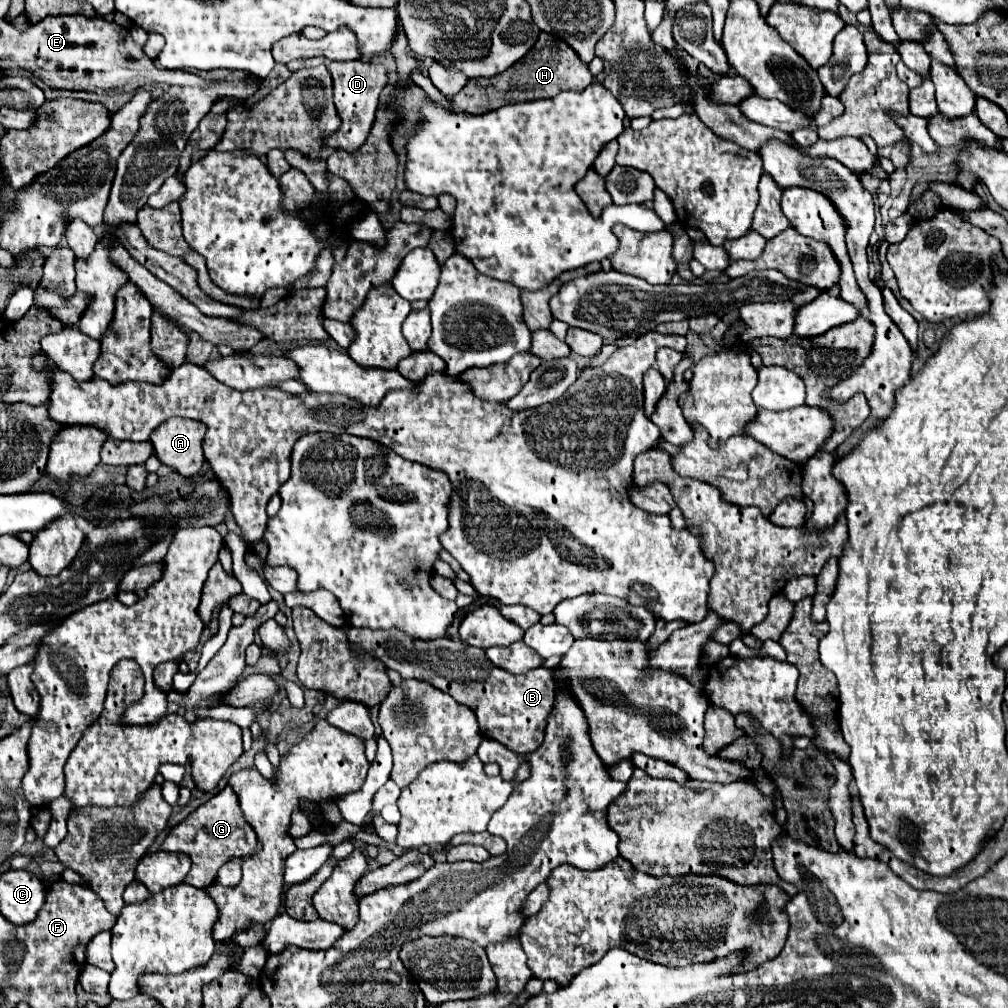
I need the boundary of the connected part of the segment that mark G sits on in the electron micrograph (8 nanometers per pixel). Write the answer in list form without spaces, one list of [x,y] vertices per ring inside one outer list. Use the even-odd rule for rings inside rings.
[[[225,786],[219,794],[215,794],[211,800],[201,804],[197,810],[193,810],[181,824],[177,824],[165,842],[161,844],[163,852],[181,852],[191,858],[191,870],[185,876],[185,884],[191,884],[195,888],[207,888],[213,884],[217,870],[233,860],[233,858],[247,858],[257,848],[257,834],[253,828],[245,822],[239,800],[233,792],[233,788]]]

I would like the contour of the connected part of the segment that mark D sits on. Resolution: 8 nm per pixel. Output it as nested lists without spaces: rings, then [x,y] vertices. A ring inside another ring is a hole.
[[[327,62],[325,64],[331,78],[333,78],[333,92],[335,92],[335,106],[337,112],[343,120],[341,128],[325,140],[325,146],[331,150],[345,150],[345,152],[357,152],[361,144],[367,140],[369,130],[375,120],[375,110],[377,110],[377,100],[381,90],[387,86],[387,70],[383,64],[371,64],[371,62]]]

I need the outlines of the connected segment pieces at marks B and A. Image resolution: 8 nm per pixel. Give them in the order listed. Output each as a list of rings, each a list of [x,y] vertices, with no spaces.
[[[349,628],[351,648],[357,652],[369,652],[379,658],[387,668],[397,670],[403,678],[417,678],[429,682],[453,696],[459,704],[469,706],[477,720],[483,738],[493,738],[507,744],[509,750],[529,754],[541,746],[545,736],[545,724],[555,700],[553,672],[547,668],[535,668],[525,674],[505,672],[489,662],[481,648],[463,644],[461,640],[437,638],[437,640],[413,640],[405,632],[373,632],[369,628]]]
[[[173,418],[159,424],[149,436],[149,442],[161,464],[173,468],[183,478],[193,478],[205,462],[201,452],[205,430],[205,424],[197,420]]]

